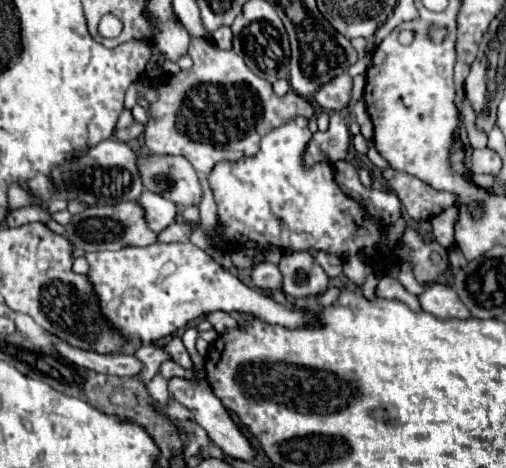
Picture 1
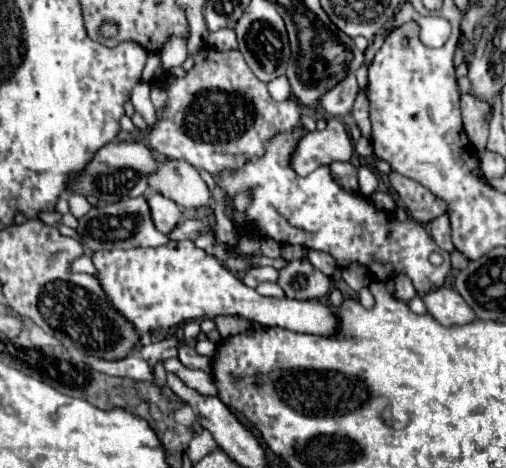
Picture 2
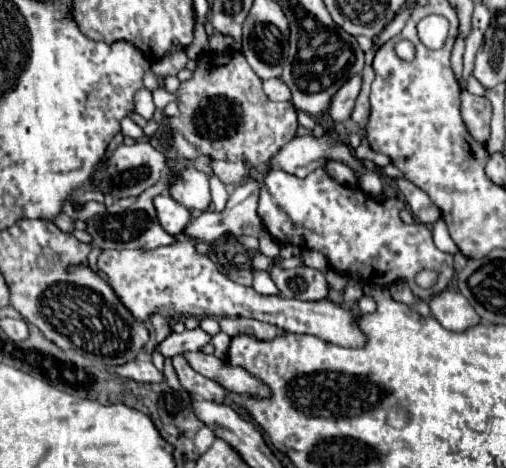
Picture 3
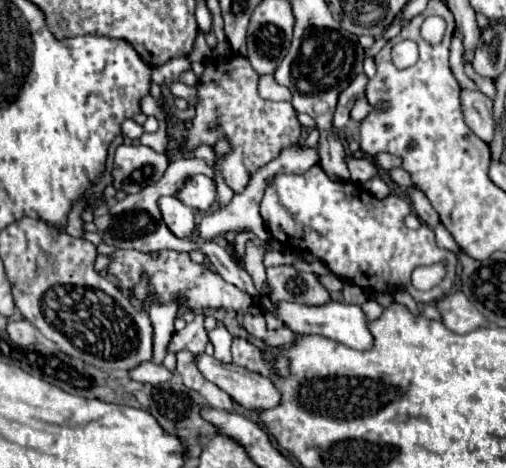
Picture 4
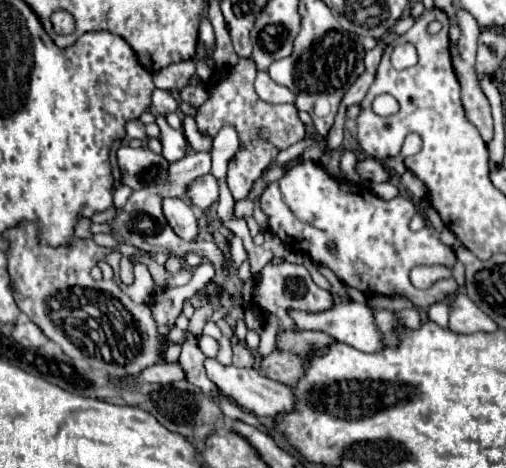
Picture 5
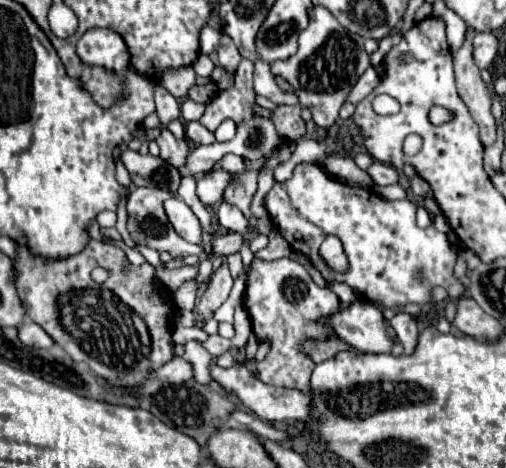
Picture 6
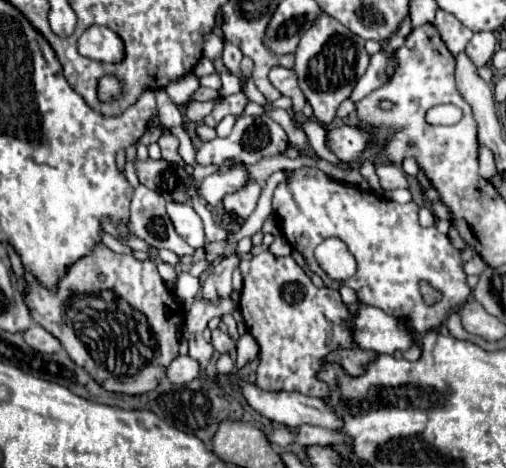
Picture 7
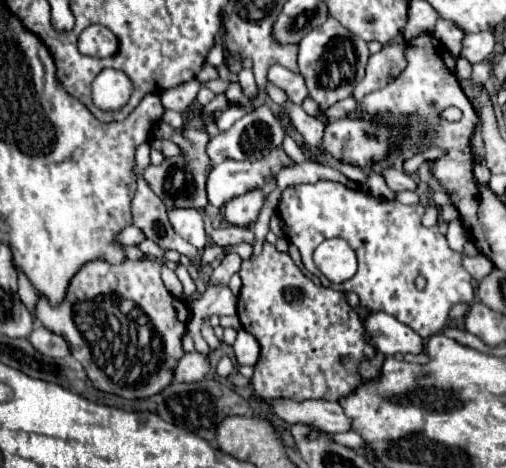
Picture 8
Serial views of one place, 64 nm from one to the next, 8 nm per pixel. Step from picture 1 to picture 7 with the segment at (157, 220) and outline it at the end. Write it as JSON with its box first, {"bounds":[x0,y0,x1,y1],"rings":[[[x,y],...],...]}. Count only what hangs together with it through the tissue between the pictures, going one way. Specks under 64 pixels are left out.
{"bounds":[166,200,204,248],"rings":[[[170,200],[166,204],[168,216],[176,228],[176,232],[194,248],[204,246],[204,230],[202,230],[202,220],[200,216],[192,210],[190,204],[176,204]]]}

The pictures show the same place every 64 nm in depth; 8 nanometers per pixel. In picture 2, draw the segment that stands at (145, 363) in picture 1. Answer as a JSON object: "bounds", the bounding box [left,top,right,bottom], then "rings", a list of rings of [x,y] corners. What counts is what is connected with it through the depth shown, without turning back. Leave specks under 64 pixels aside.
{"bounds":[140,338,180,368],"rings":[[[166,338],[162,342],[156,342],[156,344],[146,344],[140,348],[140,356],[144,360],[148,360],[148,364],[152,364],[152,368],[162,362],[162,360],[168,360],[172,356],[176,356],[176,346],[180,342],[176,338]]]}

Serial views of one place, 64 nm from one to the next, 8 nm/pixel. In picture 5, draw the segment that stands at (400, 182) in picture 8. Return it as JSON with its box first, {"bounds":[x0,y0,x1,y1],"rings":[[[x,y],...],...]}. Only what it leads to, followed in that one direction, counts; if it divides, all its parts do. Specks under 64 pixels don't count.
{"bounds":[356,158,390,182],"rings":[[[366,158],[366,160],[358,162],[356,174],[360,176],[360,180],[370,180],[370,182],[386,182],[390,178],[386,168],[382,166],[382,162],[374,160],[374,158]]]}

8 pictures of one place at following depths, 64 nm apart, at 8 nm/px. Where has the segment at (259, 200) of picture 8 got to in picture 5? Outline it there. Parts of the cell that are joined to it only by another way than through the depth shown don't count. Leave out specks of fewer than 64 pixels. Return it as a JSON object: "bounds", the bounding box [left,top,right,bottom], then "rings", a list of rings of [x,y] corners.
{"bounds":[196,58,304,200],"rings":[[[240,58],[236,66],[218,70],[218,78],[210,88],[208,100],[196,112],[196,124],[200,134],[214,138],[218,128],[232,126],[240,138],[240,150],[234,160],[228,162],[228,188],[236,200],[248,196],[254,180],[268,168],[280,150],[296,144],[304,138],[304,124],[298,118],[294,104],[268,104],[256,96],[254,90],[256,66],[250,58]]]}

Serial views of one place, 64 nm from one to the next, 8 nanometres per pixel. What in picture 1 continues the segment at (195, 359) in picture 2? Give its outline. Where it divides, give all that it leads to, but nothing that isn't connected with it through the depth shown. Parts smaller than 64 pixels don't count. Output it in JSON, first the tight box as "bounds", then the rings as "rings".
{"bounds":[164,336,192,368],"rings":[[[174,336],[174,338],[164,346],[164,352],[166,352],[176,364],[180,364],[182,368],[192,368],[192,360],[190,360],[190,356],[186,358],[186,348],[184,348],[180,336]]]}

